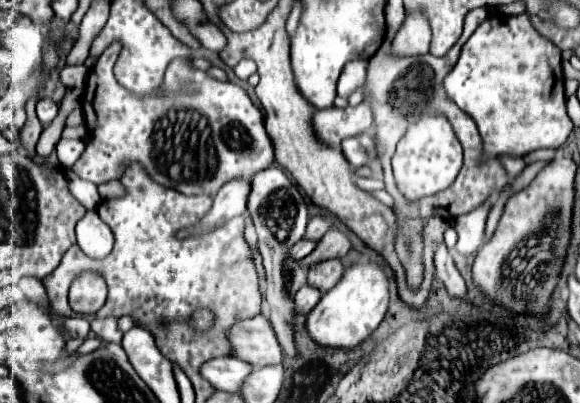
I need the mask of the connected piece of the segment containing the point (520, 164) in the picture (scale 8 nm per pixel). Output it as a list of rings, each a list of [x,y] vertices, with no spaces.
[[[505,154],[505,156],[499,156],[499,162],[503,164],[503,168],[505,168],[509,178],[515,178],[525,168],[525,162],[523,162],[521,156],[509,156],[509,154]]]

